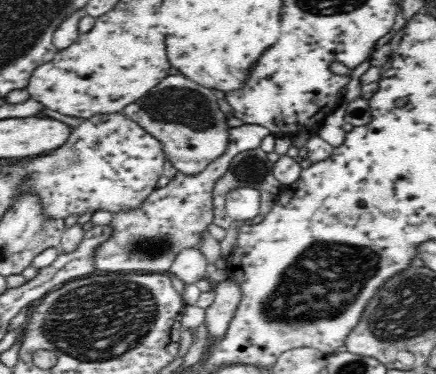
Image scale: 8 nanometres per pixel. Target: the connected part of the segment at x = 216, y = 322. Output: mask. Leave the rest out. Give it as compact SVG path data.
M230 280L215 283L213 285L215 298L213 304L204 312L204 326L207 329L208 340L219 341L228 329L235 309L241 300L241 291Z

